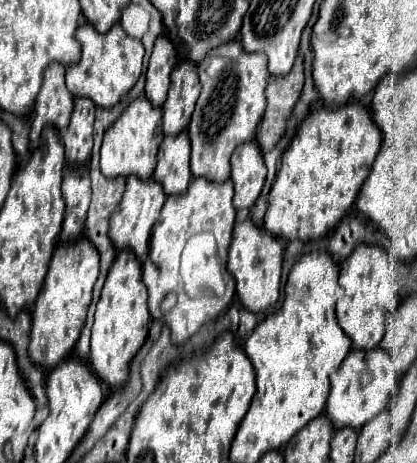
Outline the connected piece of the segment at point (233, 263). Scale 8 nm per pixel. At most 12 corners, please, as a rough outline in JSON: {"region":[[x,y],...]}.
{"region":[[250,219],[236,223],[228,271],[244,309],[280,299],[284,247]]}

